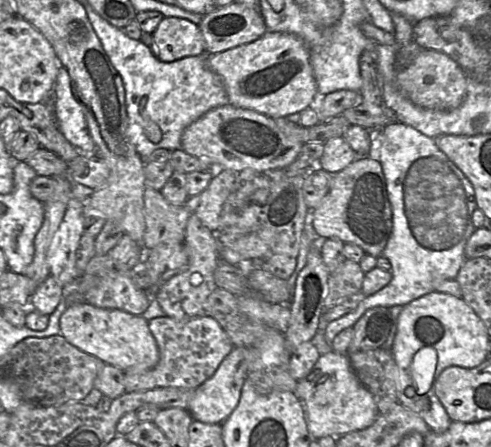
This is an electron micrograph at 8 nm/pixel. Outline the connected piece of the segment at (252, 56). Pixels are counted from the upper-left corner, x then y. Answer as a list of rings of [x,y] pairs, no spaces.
[[[267,31],[257,40],[214,54],[208,54],[209,68],[222,80],[228,104],[250,109],[272,119],[286,117],[308,108],[318,97],[318,90],[310,62],[310,52],[306,43],[298,36],[283,32]]]

